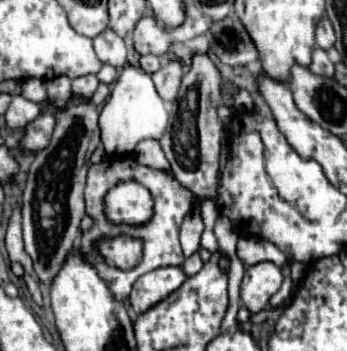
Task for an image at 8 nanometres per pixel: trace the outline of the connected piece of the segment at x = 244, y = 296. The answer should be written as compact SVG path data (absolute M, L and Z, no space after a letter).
M261 262L245 268L241 282L241 302L251 314L269 308L269 298L279 290L281 280L281 268L273 262Z

